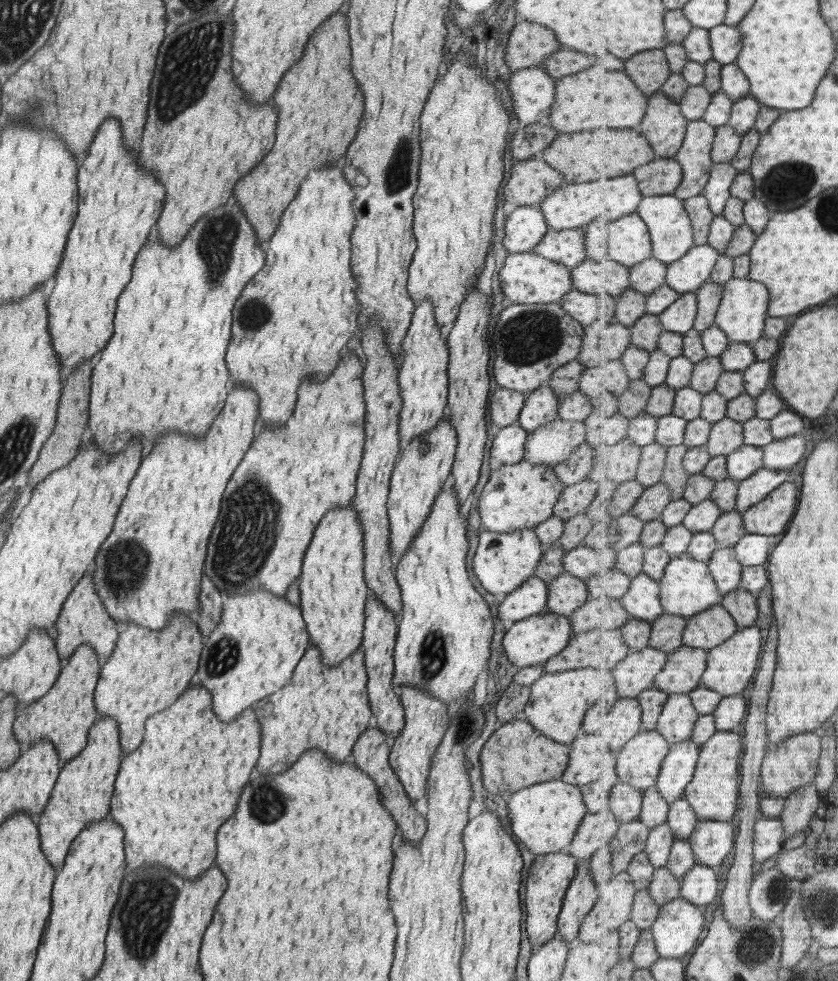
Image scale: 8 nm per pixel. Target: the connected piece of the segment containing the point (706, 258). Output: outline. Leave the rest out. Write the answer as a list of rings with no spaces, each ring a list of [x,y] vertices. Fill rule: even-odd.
[[[712,243],[696,245],[682,260],[669,263],[667,283],[681,293],[697,293],[712,278],[723,255]]]

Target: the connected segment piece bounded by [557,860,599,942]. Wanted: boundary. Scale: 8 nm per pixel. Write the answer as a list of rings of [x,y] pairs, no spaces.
[[[580,860],[574,879],[566,891],[557,920],[557,932],[566,942],[575,942],[584,917],[594,908],[599,896],[595,885],[587,860]]]

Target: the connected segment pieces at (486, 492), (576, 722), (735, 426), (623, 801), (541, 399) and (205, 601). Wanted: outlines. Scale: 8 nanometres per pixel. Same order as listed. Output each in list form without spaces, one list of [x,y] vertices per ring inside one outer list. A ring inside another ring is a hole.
[[[520,461],[513,465],[493,468],[480,495],[479,512],[482,529],[497,533],[510,533],[523,528],[533,529],[553,516],[553,509],[566,488],[557,478],[553,467]]]
[[[578,668],[556,673],[544,672],[530,687],[531,693],[522,717],[546,738],[568,745],[582,731],[585,714],[594,703],[621,697],[615,671],[611,669]]]
[[[728,416],[714,424],[714,434],[707,444],[710,452],[716,456],[734,454],[746,444],[746,424]]]
[[[621,782],[613,792],[613,811],[622,823],[634,822],[643,815],[645,805],[645,791]]]
[[[548,384],[528,392],[524,407],[517,418],[520,427],[524,431],[530,432],[553,422],[558,418],[558,404],[556,393]]]
[[[203,571],[198,628],[204,638],[208,638],[210,632],[216,628],[220,622],[220,614],[222,614],[222,596],[216,590],[216,586],[206,578],[205,571]]]

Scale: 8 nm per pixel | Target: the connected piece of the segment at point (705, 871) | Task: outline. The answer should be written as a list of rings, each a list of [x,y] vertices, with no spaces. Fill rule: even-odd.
[[[700,864],[682,880],[684,897],[700,907],[714,904],[723,894],[718,868]]]

